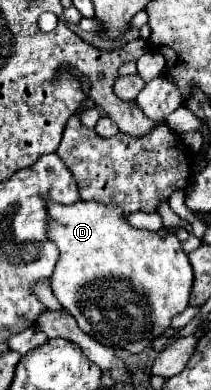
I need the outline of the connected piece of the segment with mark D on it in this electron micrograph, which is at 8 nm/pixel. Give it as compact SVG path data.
M78 201L74 205L58 205L58 203L50 203L48 205L48 213L50 213L50 231L48 231L48 237L58 245L60 249L60 259L56 263L56 269L54 269L54 275L52 275L52 291L56 295L56 299L60 301L60 305L76 319L76 323L82 327L84 333L92 335L96 341L112 347L112 349L126 349L130 353L140 353L144 351L146 347L152 345L152 341L160 335L164 335L168 329L170 329L170 321L174 315L182 313L188 305L190 305L190 291L192 291L192 283L194 283L194 273L192 273L192 267L190 267L190 261L188 261L188 255L182 251L180 247L180 239L176 237L176 233L172 229L158 229L158 231L148 231L148 229L136 229L136 227L130 227L126 223L126 217L124 213L118 209L118 207L112 207L112 205L100 205L100 203L86 203L86 201Z

